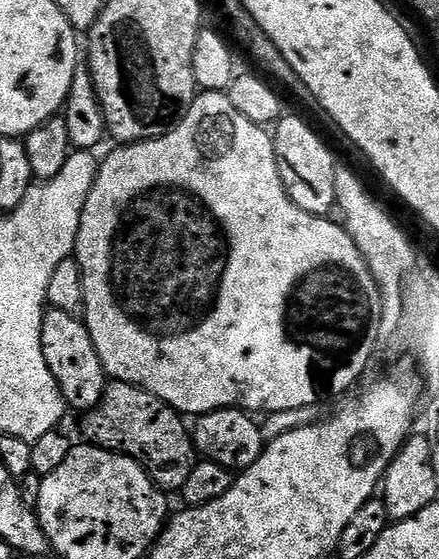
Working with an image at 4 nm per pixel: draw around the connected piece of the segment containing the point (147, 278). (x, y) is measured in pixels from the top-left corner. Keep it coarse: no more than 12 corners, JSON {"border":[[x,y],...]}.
{"border":[[201,91],[74,258],[112,380],[192,418],[340,396],[386,300]]}

